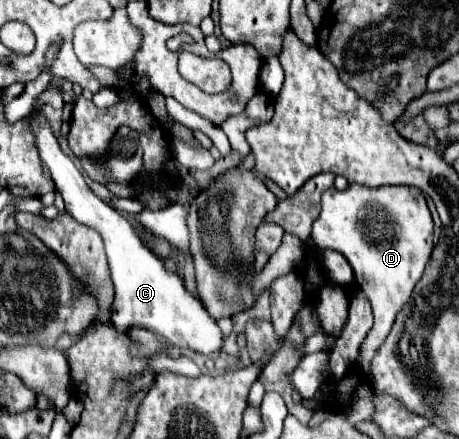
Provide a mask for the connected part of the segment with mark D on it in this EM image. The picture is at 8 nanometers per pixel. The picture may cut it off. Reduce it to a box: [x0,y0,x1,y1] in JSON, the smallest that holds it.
[311,184,433,374]

